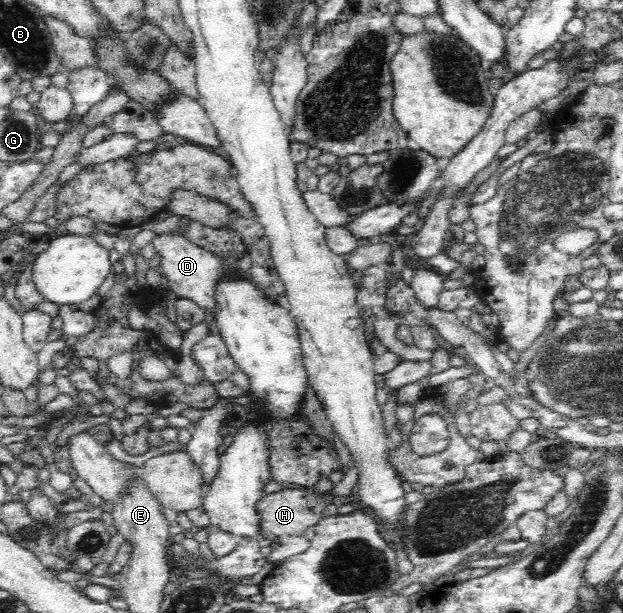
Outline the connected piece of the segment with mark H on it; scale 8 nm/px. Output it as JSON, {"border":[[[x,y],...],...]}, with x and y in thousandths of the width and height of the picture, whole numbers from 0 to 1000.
{"border":[[[488,794],[424,804],[422,811],[411,819],[411,837],[417,843],[417,878],[427,879],[432,887],[459,874],[486,874],[493,863],[518,848],[518,834],[526,819],[528,812],[523,808]]]}

